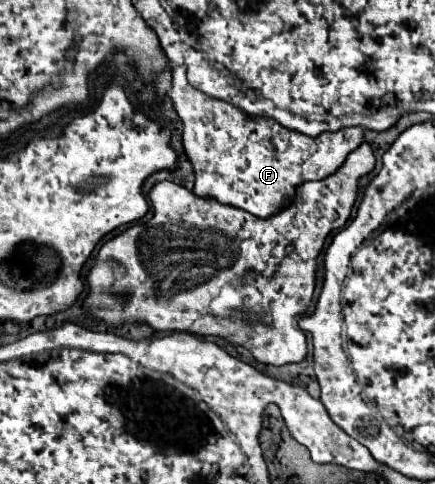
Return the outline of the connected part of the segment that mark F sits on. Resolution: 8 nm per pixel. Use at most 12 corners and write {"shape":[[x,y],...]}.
{"shape":[[191,87],[171,99],[195,193],[259,219],[333,175],[363,127],[319,137]]}

